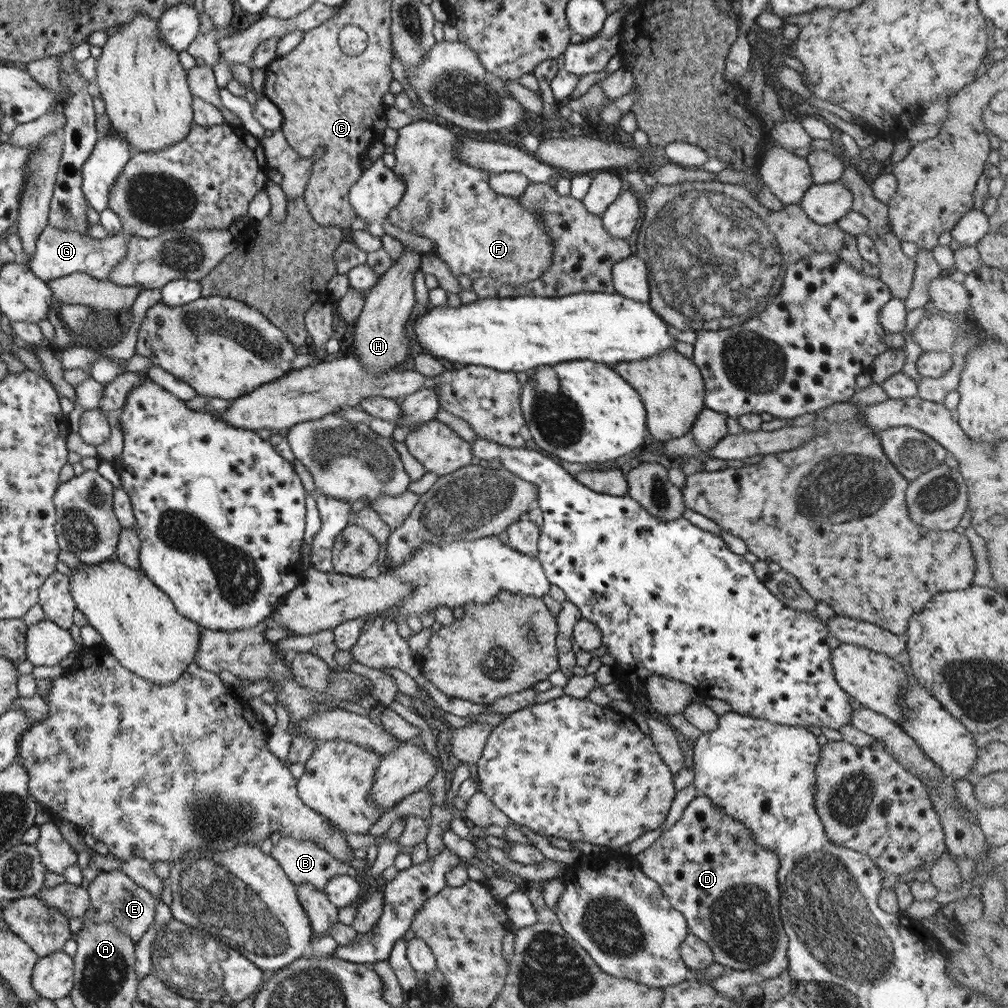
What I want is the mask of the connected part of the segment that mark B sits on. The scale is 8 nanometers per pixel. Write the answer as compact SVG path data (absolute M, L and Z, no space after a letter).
M282 835L278 843L273 844L271 857L278 861L295 887L310 884L318 892L324 891L334 876L357 875L354 868L336 860L313 840L298 840Z

